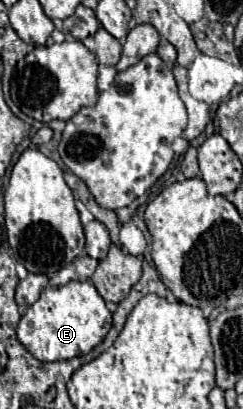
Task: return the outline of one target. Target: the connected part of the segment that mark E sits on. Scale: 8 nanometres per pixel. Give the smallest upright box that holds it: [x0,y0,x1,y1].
[17,281,111,363]

